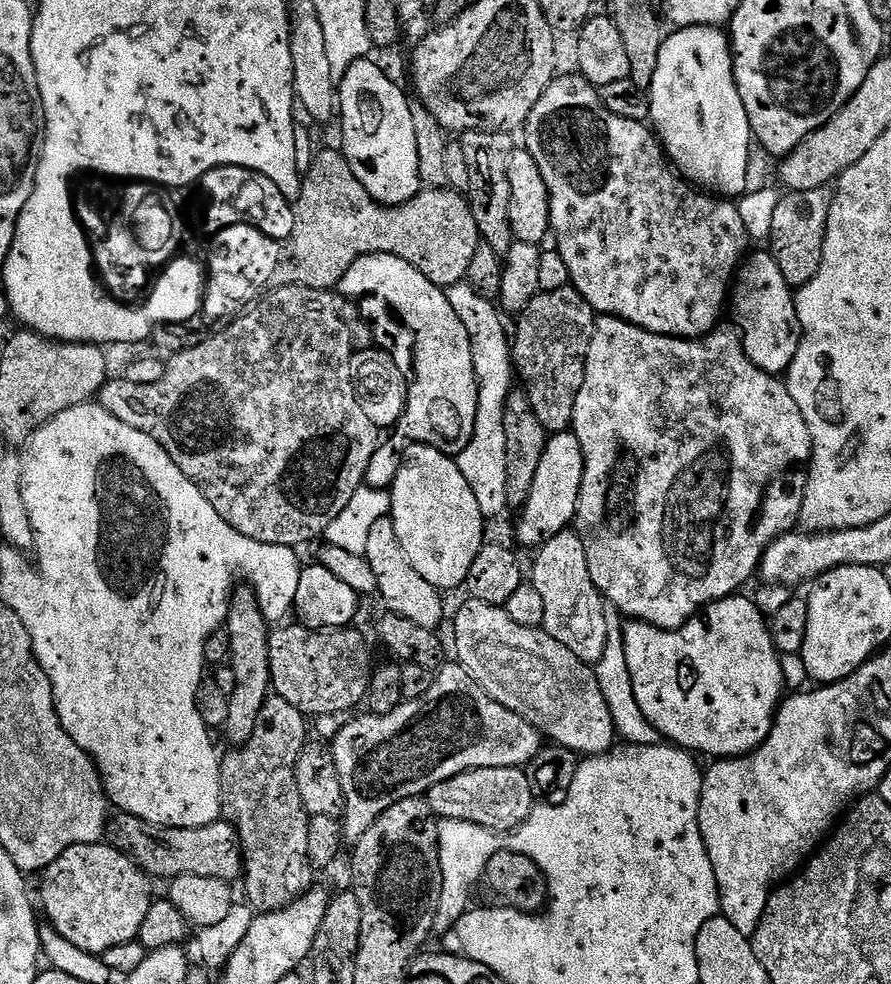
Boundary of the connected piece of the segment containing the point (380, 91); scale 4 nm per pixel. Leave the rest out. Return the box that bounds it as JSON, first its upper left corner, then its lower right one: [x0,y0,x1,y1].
[338,58,422,204]

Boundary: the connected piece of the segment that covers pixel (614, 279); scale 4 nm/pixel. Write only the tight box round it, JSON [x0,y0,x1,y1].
[522,74,750,340]

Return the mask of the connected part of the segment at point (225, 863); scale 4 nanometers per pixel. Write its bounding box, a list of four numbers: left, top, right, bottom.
[110,814,242,881]

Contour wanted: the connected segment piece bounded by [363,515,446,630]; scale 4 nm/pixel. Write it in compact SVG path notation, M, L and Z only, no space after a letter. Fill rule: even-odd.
M391 515L378 518L378 522L370 527L369 537L363 554L370 570L376 579L376 592L384 599L384 604L389 613L400 615L409 619L417 626L439 629L439 624L445 623L443 612L443 595L441 589L430 586L414 566L410 566L410 558L402 550L398 538L394 534L394 522Z

